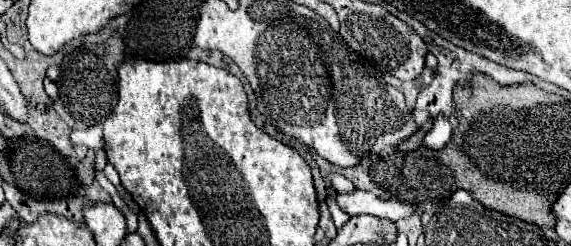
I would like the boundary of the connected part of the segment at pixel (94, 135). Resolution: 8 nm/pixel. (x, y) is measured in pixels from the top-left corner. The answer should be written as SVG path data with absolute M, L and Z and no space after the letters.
M94 126L94 128L82 130L82 132L72 132L70 140L72 140L72 144L84 144L86 148L100 150L102 148L102 126Z

